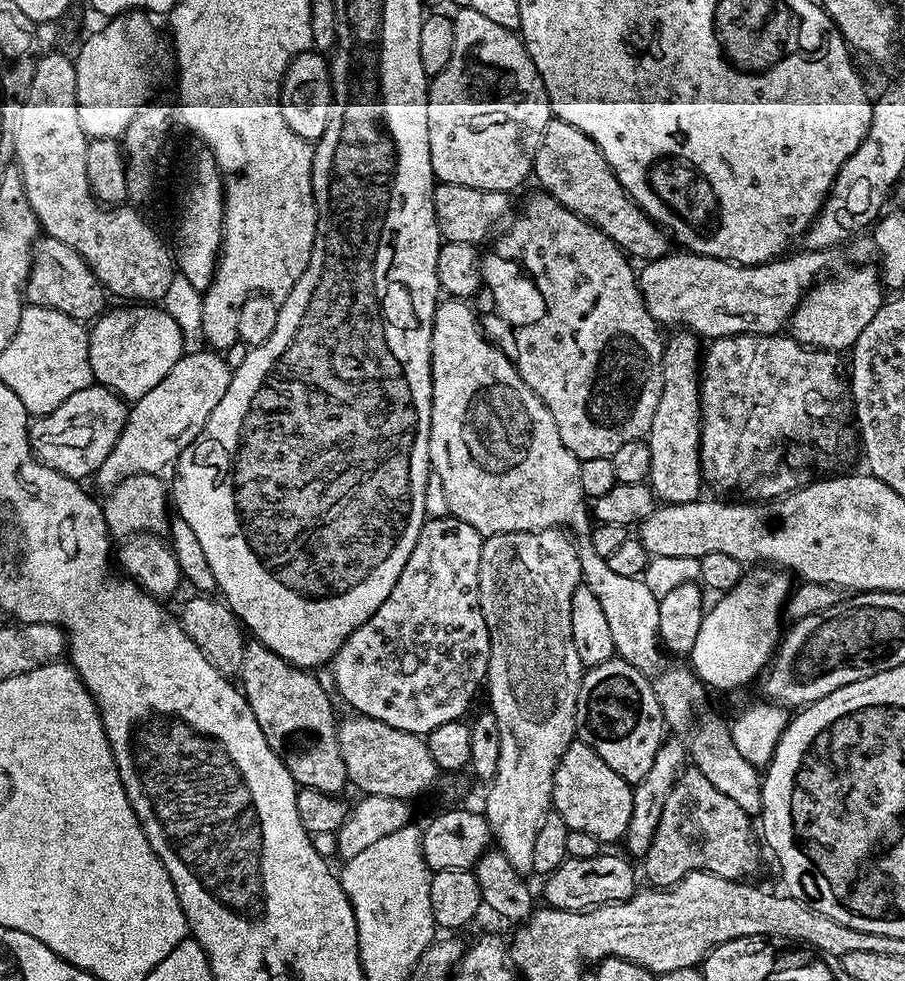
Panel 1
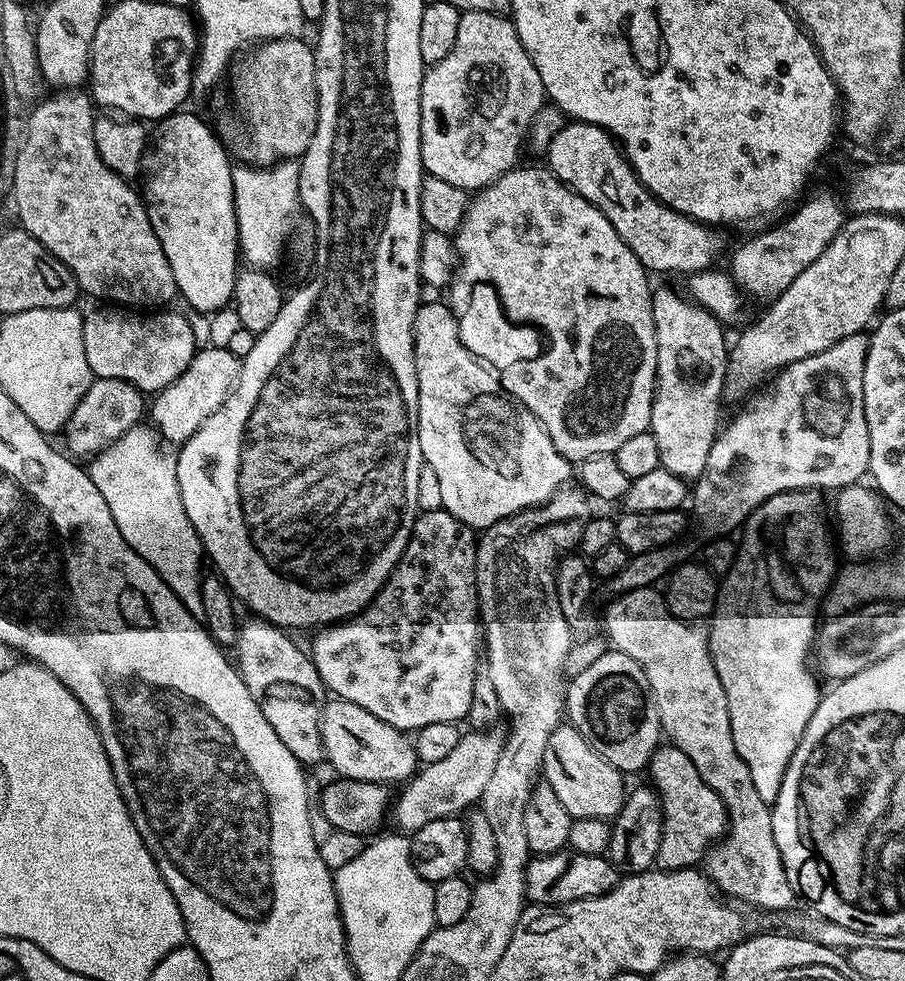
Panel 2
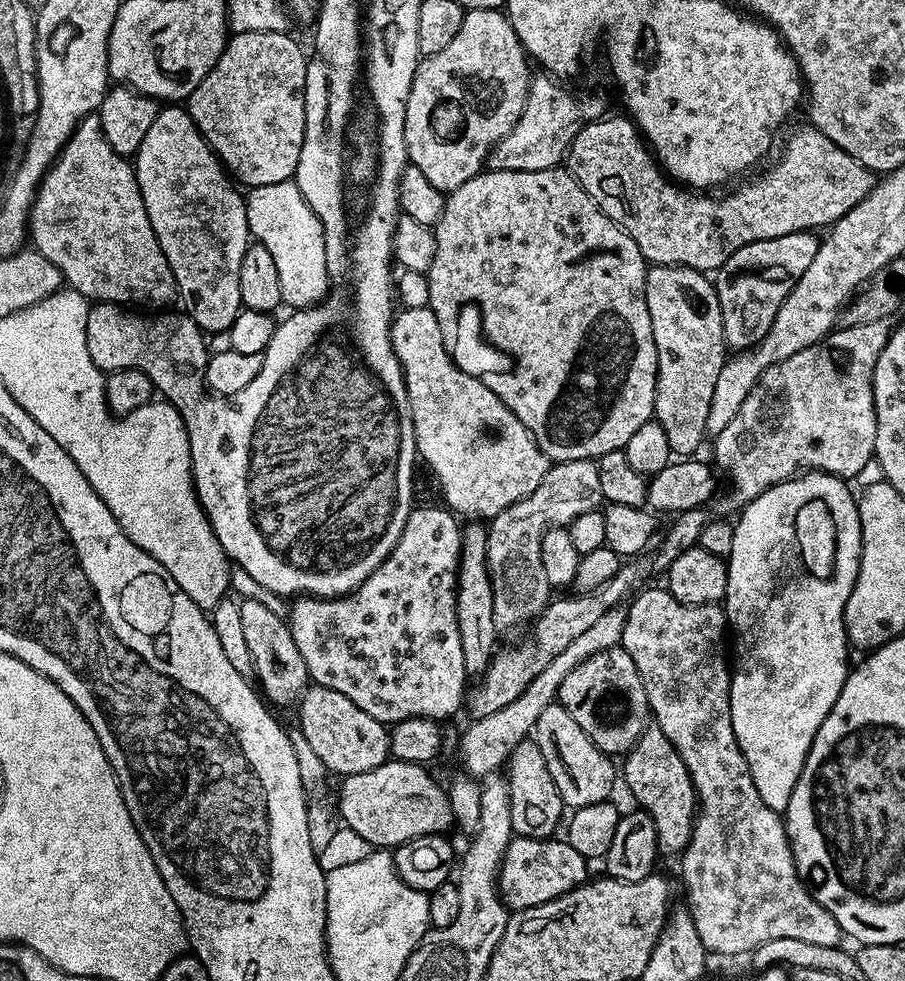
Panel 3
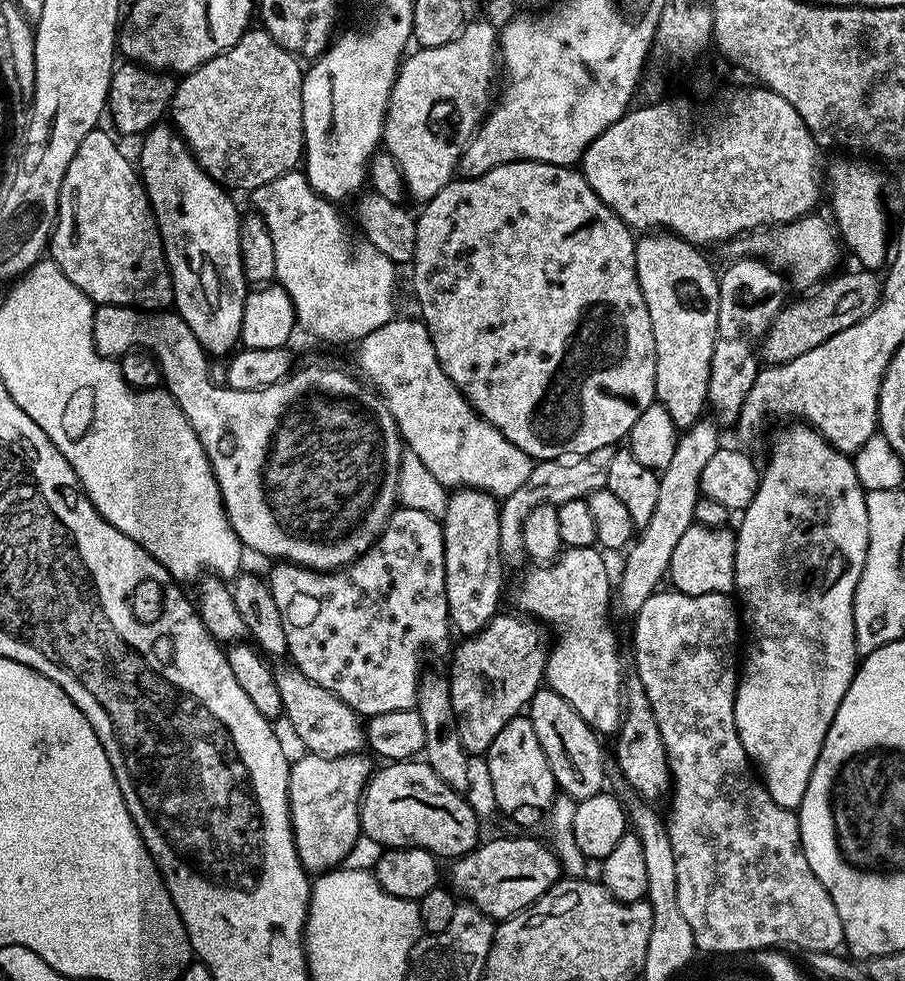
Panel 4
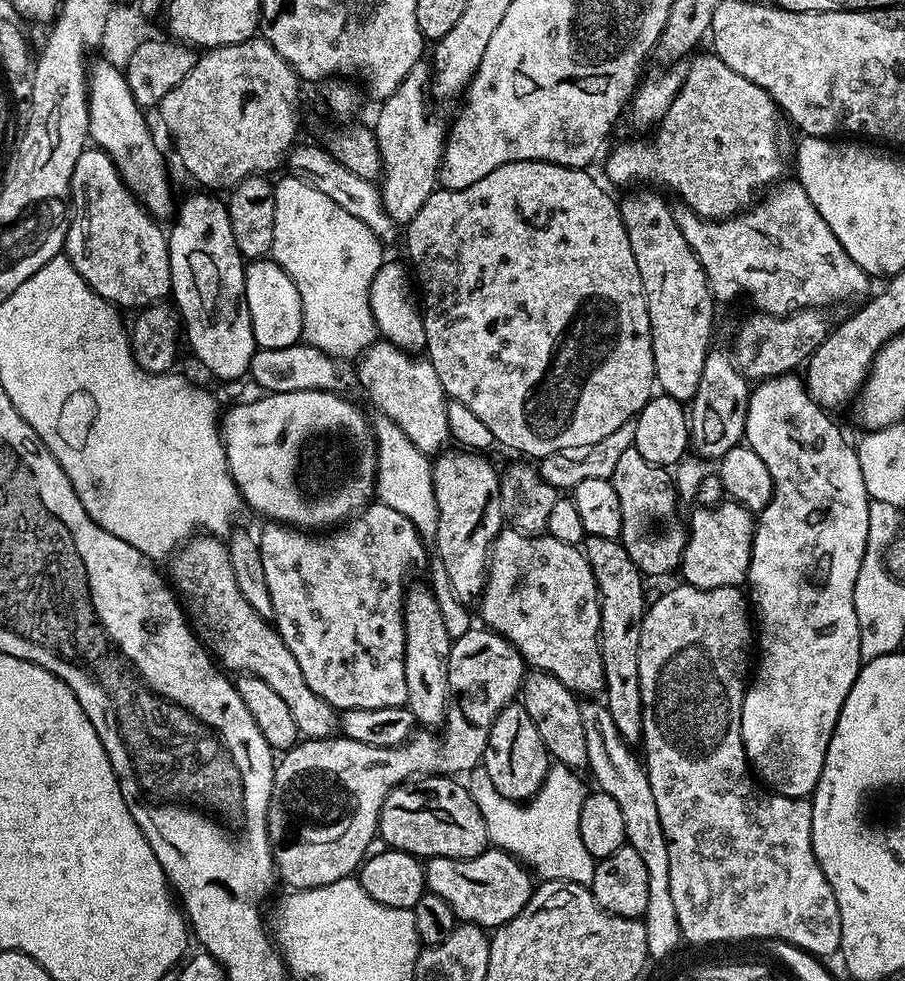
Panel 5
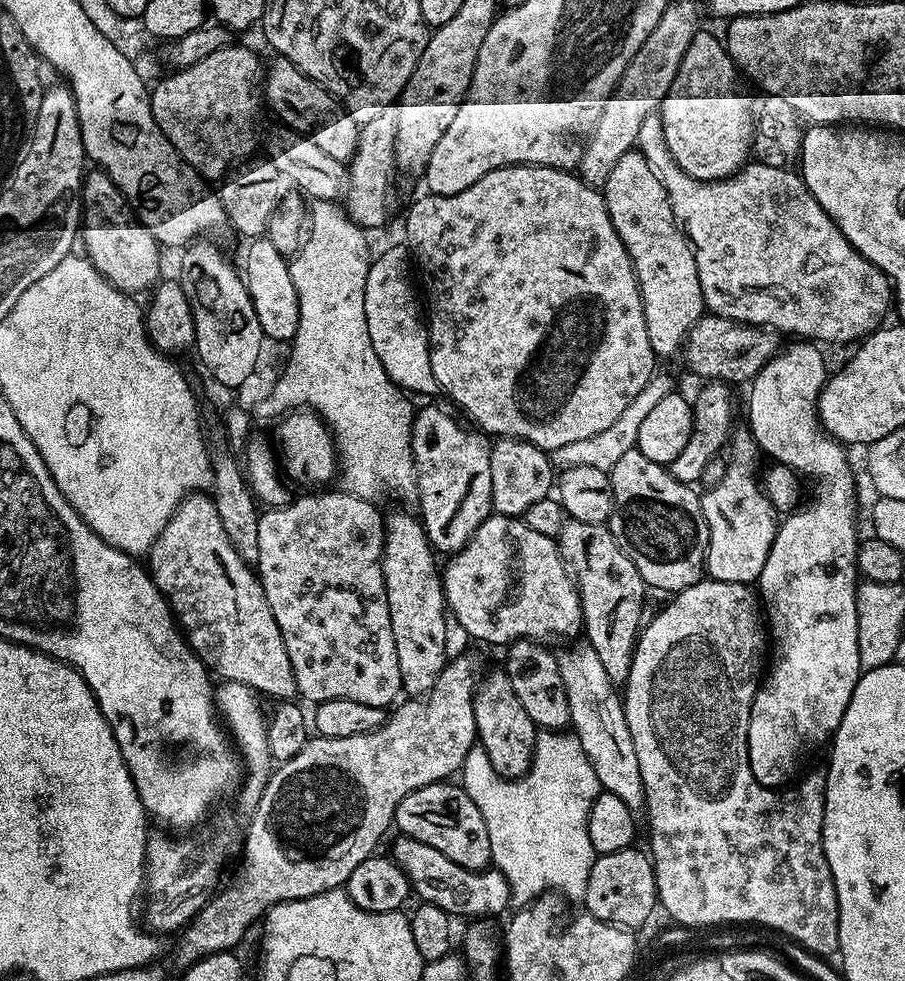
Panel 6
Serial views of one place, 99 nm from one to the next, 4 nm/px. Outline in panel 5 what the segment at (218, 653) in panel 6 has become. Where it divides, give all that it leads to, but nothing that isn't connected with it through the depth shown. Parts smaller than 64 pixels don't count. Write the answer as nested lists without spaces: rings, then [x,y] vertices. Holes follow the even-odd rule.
[[[207,534],[193,535],[171,557],[171,564],[170,583],[184,615],[200,643],[212,653],[221,669],[262,678],[262,682],[269,684],[286,701],[294,722],[298,722],[301,737],[329,739],[338,728],[337,709],[331,708],[314,694],[314,690],[310,690],[310,686],[306,686],[302,669],[298,667],[294,654],[290,654],[286,642],[282,642],[275,627],[265,617],[259,616],[246,598],[242,598],[242,590],[238,590],[238,581],[234,579],[234,569],[230,566],[227,543]]]

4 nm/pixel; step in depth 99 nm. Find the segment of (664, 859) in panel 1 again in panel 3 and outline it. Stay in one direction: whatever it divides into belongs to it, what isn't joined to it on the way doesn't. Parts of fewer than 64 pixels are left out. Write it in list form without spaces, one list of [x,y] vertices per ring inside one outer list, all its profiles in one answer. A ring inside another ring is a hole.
[[[652,722],[642,730],[638,742],[626,753],[622,763],[622,784],[640,803],[637,805],[654,818],[660,856],[679,857],[690,842],[698,811],[694,782],[690,770],[686,770],[686,762],[682,762],[682,754],[674,750],[674,742],[670,742],[670,738],[666,738],[666,734],[662,734],[662,730]]]

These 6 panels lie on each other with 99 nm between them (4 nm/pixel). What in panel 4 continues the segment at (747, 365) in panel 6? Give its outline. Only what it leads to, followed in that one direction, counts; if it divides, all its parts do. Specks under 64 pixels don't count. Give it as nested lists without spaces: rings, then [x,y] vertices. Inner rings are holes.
[[[872,270],[855,271],[848,272],[845,276],[833,275],[812,294],[816,296],[810,297],[809,300],[785,303],[758,345],[759,359],[768,366],[790,362],[798,358],[798,354],[806,354],[806,350],[822,346],[826,338],[834,338],[834,334],[854,326],[854,322],[862,322],[866,314],[873,312],[880,301],[881,277]]]

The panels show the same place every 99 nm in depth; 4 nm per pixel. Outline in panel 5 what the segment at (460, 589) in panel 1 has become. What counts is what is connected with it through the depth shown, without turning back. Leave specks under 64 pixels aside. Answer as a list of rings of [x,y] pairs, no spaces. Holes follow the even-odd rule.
[[[379,502],[369,503],[368,507],[357,512],[351,520],[325,531],[323,534],[313,534],[279,522],[268,522],[258,533],[260,553],[262,554],[262,571],[266,573],[266,586],[270,586],[270,602],[272,603],[271,619],[277,634],[286,642],[290,654],[302,669],[302,678],[306,678],[306,686],[318,694],[331,708],[341,713],[346,710],[378,710],[382,706],[405,706],[406,698],[406,666],[404,665],[404,594],[406,583],[404,579],[423,565],[426,560],[426,541],[418,534],[414,522],[406,518],[398,510],[390,510],[390,506]]]

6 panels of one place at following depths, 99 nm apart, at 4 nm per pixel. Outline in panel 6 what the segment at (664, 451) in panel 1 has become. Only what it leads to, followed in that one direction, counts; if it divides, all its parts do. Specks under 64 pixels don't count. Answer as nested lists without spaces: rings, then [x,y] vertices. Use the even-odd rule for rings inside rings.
[[[639,150],[622,154],[602,191],[610,222],[614,222],[614,230],[618,230],[618,238],[622,238],[630,254],[640,283],[650,346],[657,357],[672,356],[685,347],[689,332],[706,312],[692,244],[674,218],[662,182],[658,182]]]

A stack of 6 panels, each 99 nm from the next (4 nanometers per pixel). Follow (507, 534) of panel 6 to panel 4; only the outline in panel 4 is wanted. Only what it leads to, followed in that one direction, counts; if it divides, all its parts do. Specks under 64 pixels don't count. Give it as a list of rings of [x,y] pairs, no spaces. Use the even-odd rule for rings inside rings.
[[[596,546],[565,547],[551,564],[529,567],[520,585],[513,590],[512,600],[517,613],[547,626],[554,633],[544,671],[547,687],[562,694],[597,734],[614,734],[624,717],[626,671],[620,661],[616,632],[608,625],[614,580],[608,577],[608,564],[603,555]]]

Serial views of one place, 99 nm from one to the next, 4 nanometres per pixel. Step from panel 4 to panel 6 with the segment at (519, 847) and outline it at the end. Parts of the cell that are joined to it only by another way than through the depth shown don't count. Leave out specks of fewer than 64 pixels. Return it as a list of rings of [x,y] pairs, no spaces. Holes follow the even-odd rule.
[[[403,834],[397,837],[390,851],[391,859],[408,876],[411,891],[415,895],[417,892],[423,903],[438,906],[453,918],[496,918],[513,903],[512,888],[502,873],[495,870],[471,872],[458,866],[458,862],[450,862],[450,858],[434,850],[434,846],[426,846],[426,842],[418,842]]]

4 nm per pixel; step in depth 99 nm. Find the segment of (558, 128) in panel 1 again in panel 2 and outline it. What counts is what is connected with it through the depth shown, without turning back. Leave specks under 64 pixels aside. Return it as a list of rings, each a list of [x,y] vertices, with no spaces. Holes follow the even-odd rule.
[[[579,122],[565,123],[564,127],[558,130],[558,134],[554,134],[554,138],[546,150],[546,156],[548,156],[547,167],[563,184],[572,188],[582,198],[586,198],[586,202],[590,202],[598,210],[602,210],[602,214],[606,214],[606,218],[610,218],[610,226],[614,226],[614,230],[618,230],[622,242],[626,242],[626,246],[630,246],[630,250],[634,250],[638,262],[642,262],[642,266],[649,273],[684,272],[683,274],[691,274],[704,272],[717,263],[715,260],[719,258],[720,251],[724,248],[723,238],[716,233],[719,231],[715,227],[700,224],[688,216],[678,214],[678,210],[662,203],[636,177],[636,171],[628,164],[628,159],[625,158],[616,137],[610,135],[605,128]]]

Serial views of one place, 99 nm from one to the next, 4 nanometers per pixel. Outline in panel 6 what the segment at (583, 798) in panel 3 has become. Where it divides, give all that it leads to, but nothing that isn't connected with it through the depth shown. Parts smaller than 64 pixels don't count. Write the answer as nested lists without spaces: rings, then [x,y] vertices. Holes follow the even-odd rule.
[[[513,640],[507,645],[508,657],[502,664],[503,671],[507,672],[510,678],[510,686],[514,686],[514,694],[518,694],[518,702],[522,702],[526,714],[536,723],[540,730],[564,730],[571,725],[570,698],[566,698],[566,686],[562,686],[562,674],[560,673],[560,661],[557,653],[551,652],[551,647],[534,640]]]

